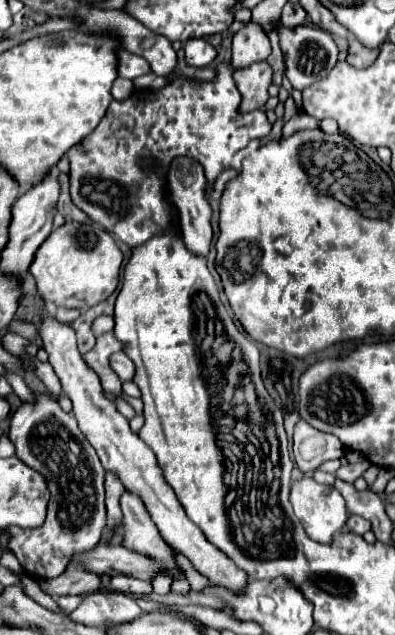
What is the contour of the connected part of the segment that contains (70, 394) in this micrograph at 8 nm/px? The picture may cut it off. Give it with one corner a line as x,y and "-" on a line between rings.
42,313
38,333
44,341
46,353
50,355
48,361
62,383
62,393
72,401
72,415
76,417
80,431
84,431
84,437
96,449
104,469
114,471
128,491
136,491
136,495
142,495
144,505
148,507
148,513
152,515
162,539
168,541
170,547
184,553
210,583
226,585
234,591
236,587
244,587
248,583
248,579
244,579
244,571
236,571
236,567
232,567
232,561
222,551
216,551
216,547
212,547
208,539
204,539
204,533
188,519
188,515
184,515
184,509
180,507
180,501
176,499
174,491
162,483
160,467
156,463
152,449
130,429
126,417
118,413
116,403
110,397
106,397
98,375
82,361
76,349
74,329
70,325
56,321
50,313

